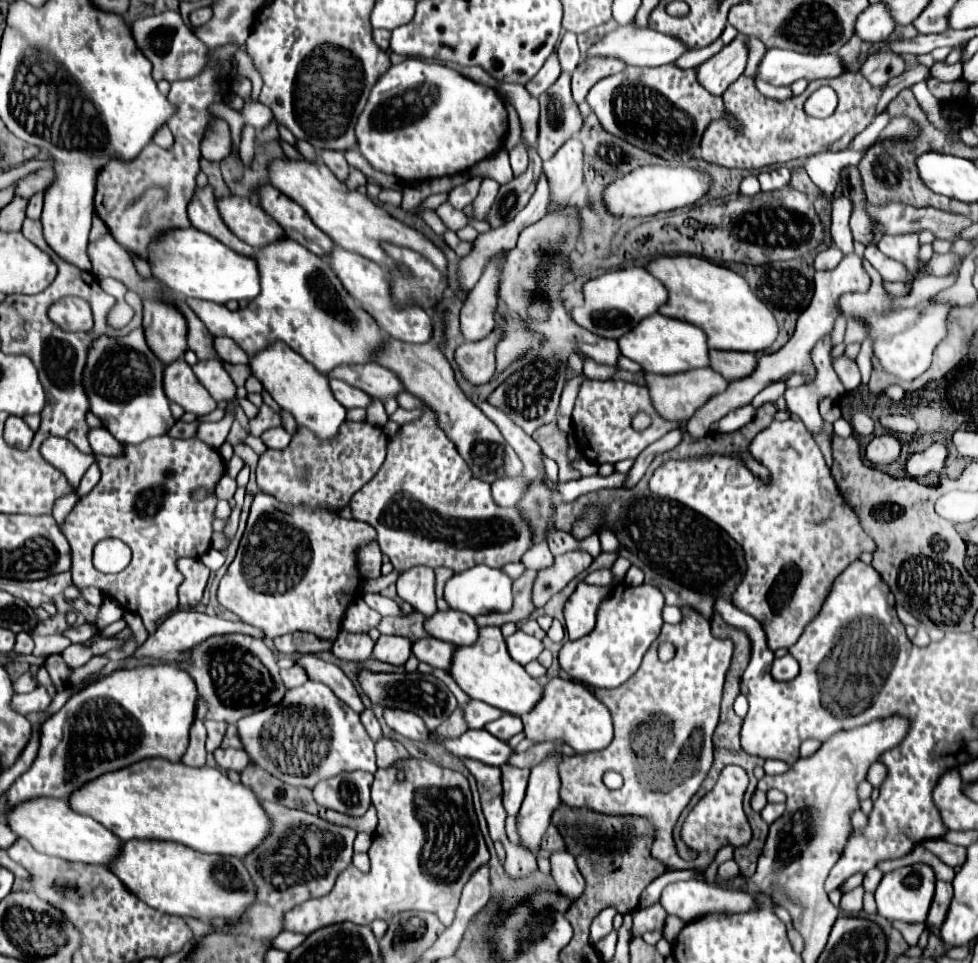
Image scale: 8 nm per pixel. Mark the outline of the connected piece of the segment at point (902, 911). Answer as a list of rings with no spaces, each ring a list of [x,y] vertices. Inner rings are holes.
[[[927,865],[901,867],[897,871],[883,875],[883,879],[875,891],[877,913],[889,921],[925,923],[927,911],[929,911],[929,905],[933,899],[933,891],[935,891],[935,875],[933,875],[931,867],[927,867]]]

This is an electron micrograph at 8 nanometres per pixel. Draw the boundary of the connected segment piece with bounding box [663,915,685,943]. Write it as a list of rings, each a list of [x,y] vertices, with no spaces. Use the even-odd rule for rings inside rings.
[[[669,915],[667,917],[667,923],[665,923],[665,939],[669,941],[669,943],[673,943],[675,941],[675,937],[677,937],[677,933],[681,931],[681,927],[683,927],[685,923],[681,921],[681,919],[677,919],[677,917],[673,917],[673,915]]]

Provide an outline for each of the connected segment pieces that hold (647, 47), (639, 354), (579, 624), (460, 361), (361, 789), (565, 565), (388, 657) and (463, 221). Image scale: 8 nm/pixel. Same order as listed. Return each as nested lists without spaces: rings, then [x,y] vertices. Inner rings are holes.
[[[633,23],[625,25],[625,27],[617,27],[615,31],[611,31],[603,41],[599,41],[597,45],[593,45],[589,49],[589,55],[609,55],[609,57],[619,57],[621,61],[625,61],[627,65],[639,65],[639,67],[659,67],[659,65],[667,65],[673,63],[675,59],[679,59],[683,53],[691,51],[681,39],[663,35],[659,31],[653,29],[637,29],[633,27]]]
[[[661,313],[645,317],[637,327],[633,327],[633,331],[623,335],[619,339],[619,349],[625,357],[637,361],[647,373],[675,375],[681,371],[709,367],[709,347],[707,347],[705,331],[687,321],[677,321]]]
[[[579,583],[575,593],[569,597],[565,605],[565,629],[569,639],[579,639],[589,635],[595,627],[597,607],[601,605],[603,597],[611,593],[611,587],[600,587]]]
[[[493,331],[487,339],[477,343],[463,343],[455,351],[455,361],[459,365],[461,375],[471,385],[489,383],[495,371],[495,343],[499,339],[499,331]]]
[[[347,771],[333,779],[317,783],[313,797],[319,805],[335,809],[345,815],[363,815],[371,803],[369,789],[373,783],[373,773],[367,771]]]
[[[567,553],[555,557],[555,565],[551,569],[539,571],[535,589],[533,589],[533,603],[535,607],[543,607],[557,591],[561,591],[575,575],[585,571],[591,565],[591,555],[587,553]]]
[[[381,635],[375,643],[373,657],[393,665],[403,665],[411,655],[411,641],[399,635]]]
[[[443,203],[439,209],[437,209],[437,215],[443,219],[443,223],[451,229],[451,231],[459,231],[461,227],[467,225],[467,217],[463,217],[461,211],[455,211],[451,205]]]

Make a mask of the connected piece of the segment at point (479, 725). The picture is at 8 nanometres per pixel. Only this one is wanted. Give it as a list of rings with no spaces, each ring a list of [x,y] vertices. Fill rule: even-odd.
[[[475,699],[461,705],[461,709],[463,709],[463,715],[465,715],[467,729],[483,729],[489,721],[495,721],[495,719],[499,719],[503,715],[501,709],[485,705],[485,703],[475,701]]]

